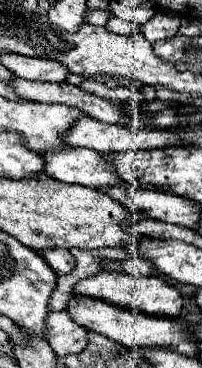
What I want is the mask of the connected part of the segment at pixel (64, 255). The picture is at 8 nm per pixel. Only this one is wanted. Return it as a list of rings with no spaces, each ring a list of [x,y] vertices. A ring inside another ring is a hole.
[[[45,249],[45,251],[41,251],[41,255],[57,275],[71,273],[75,267],[75,259],[71,257],[71,253],[67,249]]]

